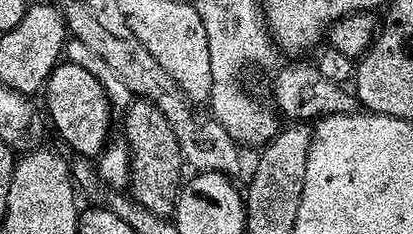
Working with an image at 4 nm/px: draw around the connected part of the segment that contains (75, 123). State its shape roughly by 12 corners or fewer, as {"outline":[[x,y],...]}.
{"outline":[[65,60],[42,90],[56,133],[81,158],[109,144],[99,77]]}

